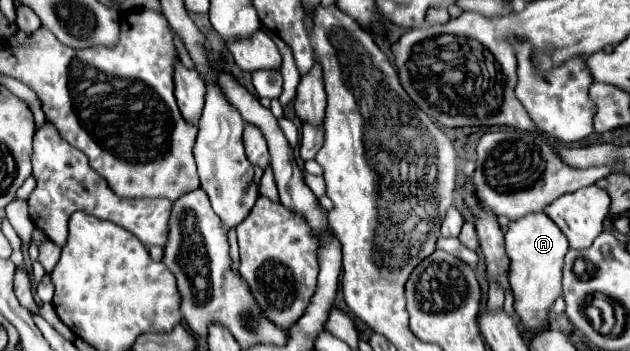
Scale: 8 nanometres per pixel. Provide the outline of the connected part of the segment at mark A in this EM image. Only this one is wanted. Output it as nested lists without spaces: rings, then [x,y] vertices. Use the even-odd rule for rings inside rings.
[[[530,213],[522,219],[516,219],[508,225],[504,235],[506,239],[506,253],[510,257],[510,285],[514,291],[514,309],[524,327],[542,331],[546,325],[546,315],[556,297],[560,295],[560,281],[562,281],[562,267],[564,255],[568,253],[568,239],[558,229],[554,221],[546,217],[546,213]]]

